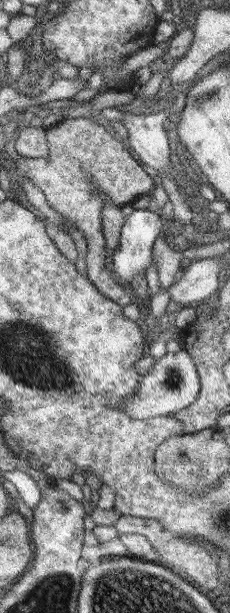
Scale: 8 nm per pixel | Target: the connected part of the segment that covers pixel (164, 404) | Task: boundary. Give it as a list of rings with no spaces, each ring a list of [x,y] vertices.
[[[179,349],[174,353],[165,353],[165,356],[153,362],[146,374],[138,378],[137,386],[132,395],[120,402],[120,409],[135,420],[147,420],[156,416],[172,414],[177,410],[187,408],[196,400],[199,392],[199,379],[194,363],[189,357],[188,349]]]

